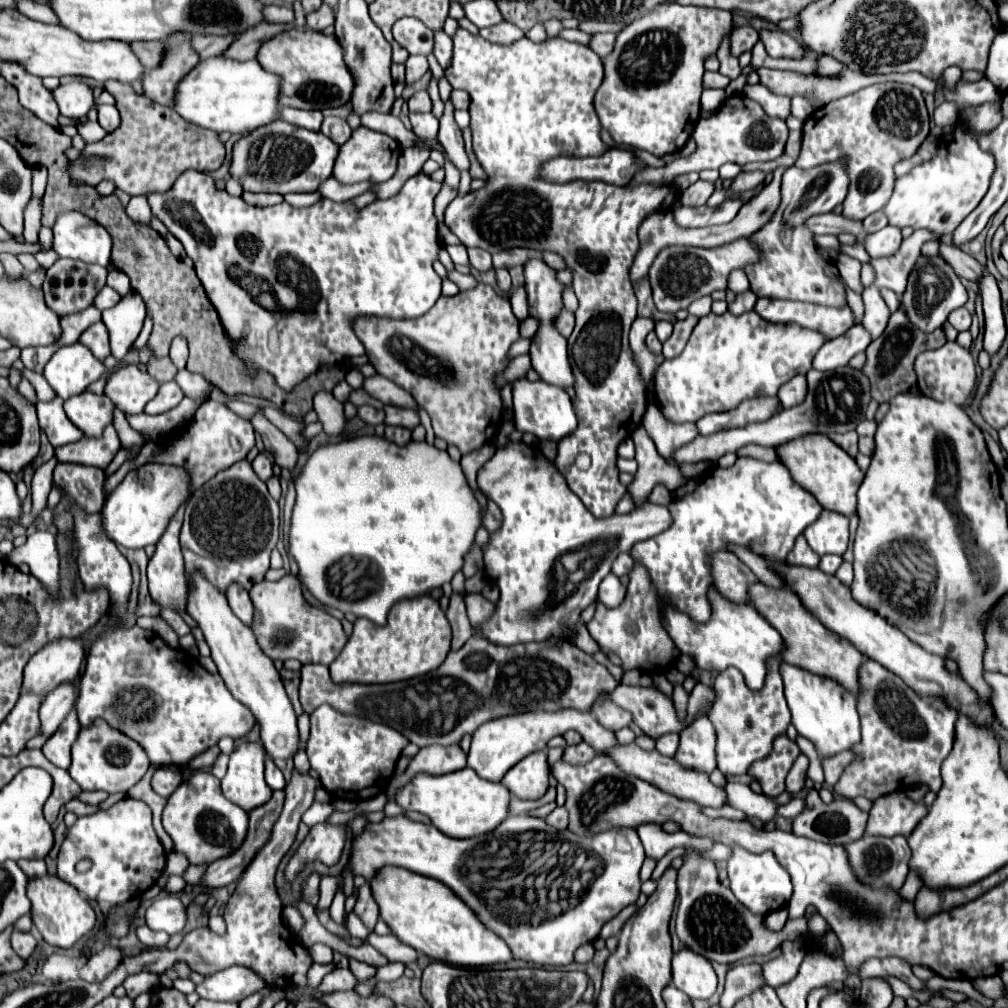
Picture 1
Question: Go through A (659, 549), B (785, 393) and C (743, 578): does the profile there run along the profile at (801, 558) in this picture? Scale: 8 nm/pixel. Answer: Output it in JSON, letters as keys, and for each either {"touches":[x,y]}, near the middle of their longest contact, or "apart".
{"A":{"touches":[793,547]},"B":"apart","C":"apart"}

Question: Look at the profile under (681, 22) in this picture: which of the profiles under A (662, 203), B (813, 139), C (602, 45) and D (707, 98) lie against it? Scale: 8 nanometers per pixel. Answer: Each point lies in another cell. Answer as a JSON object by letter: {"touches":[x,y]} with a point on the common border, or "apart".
{"A":{"touches":[595,94]},"B":"apart","C":{"touches":[613,46]},"D":{"touches":[699,101]}}

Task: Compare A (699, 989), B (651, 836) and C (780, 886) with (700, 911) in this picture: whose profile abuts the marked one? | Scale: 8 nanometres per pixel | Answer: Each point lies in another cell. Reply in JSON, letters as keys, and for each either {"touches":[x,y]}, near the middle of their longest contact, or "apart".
{"A":{"touches":[699,954]},"B":{"touches":[695,849]},"C":{"touches":[743,904]}}

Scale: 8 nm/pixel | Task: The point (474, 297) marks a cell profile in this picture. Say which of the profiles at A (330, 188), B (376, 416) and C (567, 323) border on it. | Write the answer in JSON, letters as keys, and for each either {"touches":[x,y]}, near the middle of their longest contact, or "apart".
{"A":"apart","B":"apart","C":"apart"}

